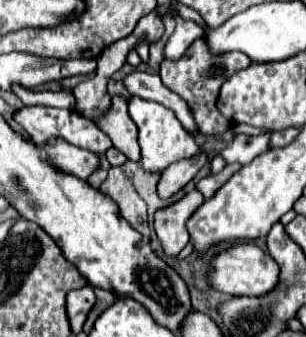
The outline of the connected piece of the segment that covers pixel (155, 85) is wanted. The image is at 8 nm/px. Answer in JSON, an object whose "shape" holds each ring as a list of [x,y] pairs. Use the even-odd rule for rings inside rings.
{"shape":[[[133,72],[129,74],[125,80],[125,86],[127,90],[133,94],[133,96],[139,96],[143,100],[153,100],[153,102],[159,102],[167,108],[171,108],[175,112],[175,116],[179,118],[179,122],[183,124],[183,128],[189,132],[189,134],[199,134],[199,128],[195,124],[195,118],[187,106],[187,102],[183,98],[179,98],[179,94],[171,92],[159,78],[159,74],[147,74],[147,72]]]}

